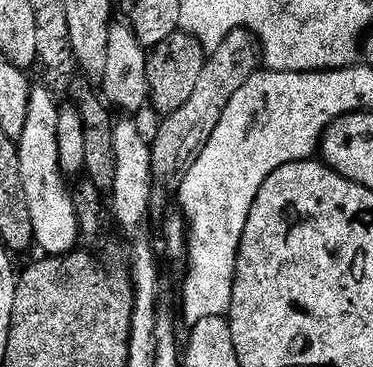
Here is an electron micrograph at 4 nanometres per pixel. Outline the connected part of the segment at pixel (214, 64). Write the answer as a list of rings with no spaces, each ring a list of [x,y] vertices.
[[[246,27],[233,29],[226,41],[222,41],[222,45],[218,45],[218,49],[207,56],[202,77],[198,77],[198,86],[194,88],[194,93],[190,93],[182,109],[163,116],[164,124],[157,129],[156,139],[151,140],[157,176],[174,174],[180,163],[191,164],[203,149],[204,142],[214,133],[214,129],[218,129],[218,121],[222,121],[222,113],[226,105],[230,105],[230,97],[234,97],[234,93],[238,93],[242,85],[246,85],[246,81],[256,74],[261,63],[260,41]]]

